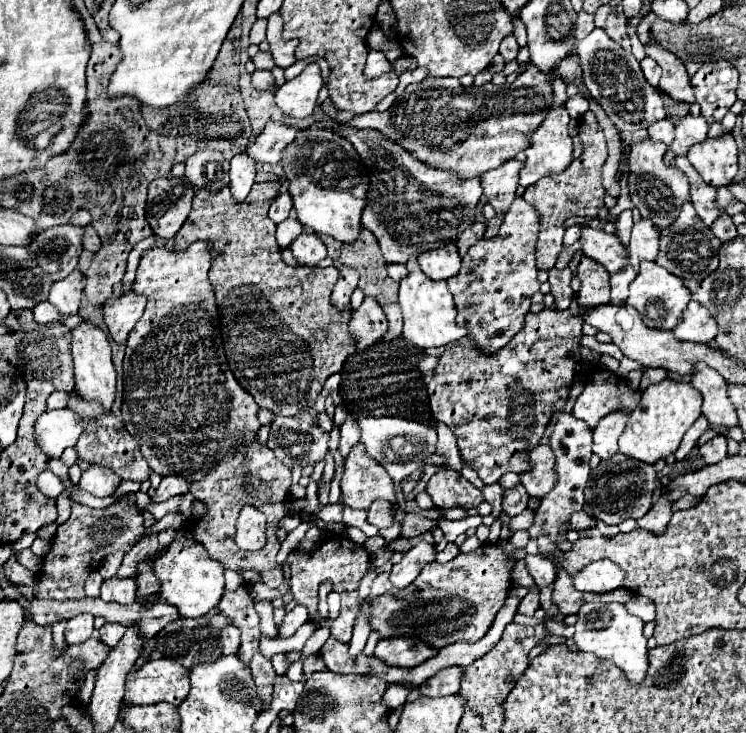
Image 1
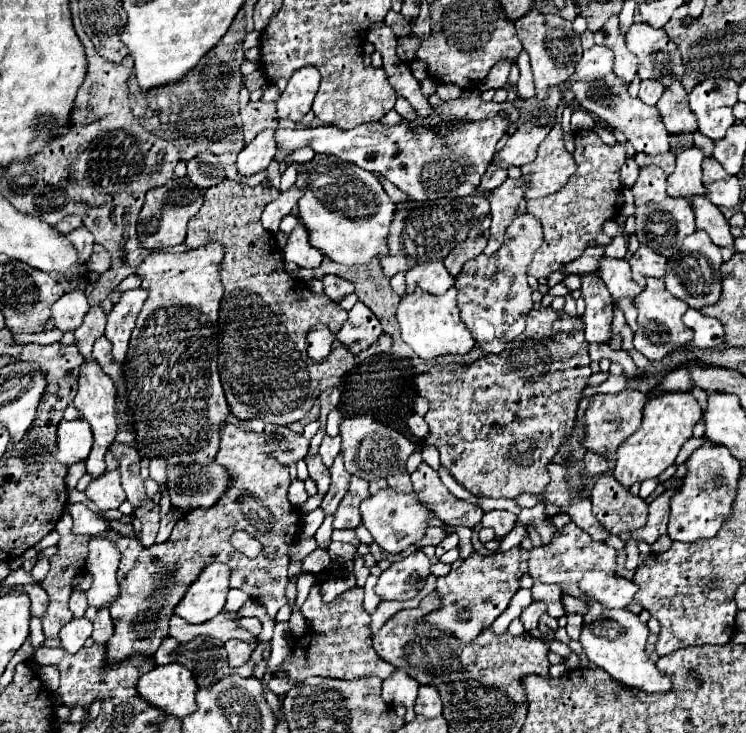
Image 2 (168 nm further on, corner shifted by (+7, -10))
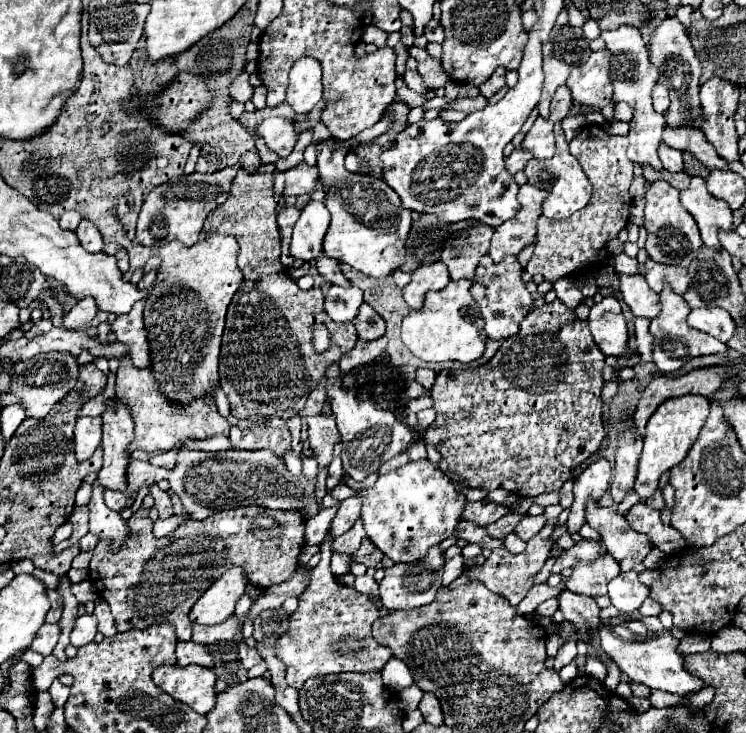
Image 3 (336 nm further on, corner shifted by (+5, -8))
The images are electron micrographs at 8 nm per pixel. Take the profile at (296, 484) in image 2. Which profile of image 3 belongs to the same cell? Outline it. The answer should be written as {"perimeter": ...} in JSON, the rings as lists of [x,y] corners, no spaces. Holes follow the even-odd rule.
{"perimeter":[[[288,452],[286,454],[286,468],[290,470],[292,476],[298,478],[302,474],[302,460],[300,460],[300,456],[294,454],[294,452]]]}

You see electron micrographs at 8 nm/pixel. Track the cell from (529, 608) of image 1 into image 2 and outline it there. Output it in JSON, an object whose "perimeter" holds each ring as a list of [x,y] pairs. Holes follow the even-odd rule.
{"perimeter":[[[532,602],[532,604],[522,612],[520,620],[524,622],[526,632],[530,632],[534,637],[547,643],[550,639],[554,638],[554,631],[550,629],[547,633],[542,633],[538,629],[538,620],[540,620],[542,614],[546,614],[546,604],[542,604],[542,602]]]}

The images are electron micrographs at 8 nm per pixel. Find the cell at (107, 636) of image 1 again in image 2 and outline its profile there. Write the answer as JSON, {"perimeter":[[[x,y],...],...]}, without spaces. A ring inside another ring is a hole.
{"perimeter":[[[102,608],[102,610],[98,610],[98,616],[96,616],[96,620],[94,620],[92,638],[94,638],[94,642],[98,642],[98,644],[106,644],[112,634],[114,634],[114,624],[112,624],[110,612],[108,612],[108,608]]]}

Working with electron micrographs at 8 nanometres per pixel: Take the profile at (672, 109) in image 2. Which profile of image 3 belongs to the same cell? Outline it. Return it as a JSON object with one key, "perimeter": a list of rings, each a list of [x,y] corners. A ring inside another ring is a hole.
{"perimeter":[[[666,124],[664,126],[664,142],[672,148],[692,152],[702,164],[706,164],[706,168],[720,168],[720,170],[728,168],[726,160],[720,158],[716,154],[716,150],[712,150],[712,144],[704,138],[704,132],[700,132],[698,128],[692,128],[692,126],[672,128]]]}

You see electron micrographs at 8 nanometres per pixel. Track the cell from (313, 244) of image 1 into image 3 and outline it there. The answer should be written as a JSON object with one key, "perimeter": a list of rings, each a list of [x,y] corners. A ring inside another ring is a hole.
{"perimeter":[[[308,202],[302,210],[290,242],[290,254],[304,262],[320,258],[324,230],[328,230],[328,210],[324,202]]]}

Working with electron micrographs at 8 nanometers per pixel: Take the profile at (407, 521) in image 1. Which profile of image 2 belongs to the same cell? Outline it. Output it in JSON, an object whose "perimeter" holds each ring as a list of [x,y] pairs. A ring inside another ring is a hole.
{"perimeter":[[[430,526],[430,530],[428,530],[426,536],[418,542],[418,546],[428,546],[428,544],[430,544],[430,546],[438,546],[438,544],[444,540],[446,534],[448,534],[448,532],[446,532],[444,528],[432,528],[432,526]]]}

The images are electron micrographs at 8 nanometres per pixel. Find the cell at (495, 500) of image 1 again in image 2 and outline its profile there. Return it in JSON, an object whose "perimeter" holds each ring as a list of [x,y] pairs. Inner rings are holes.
{"perimeter":[[[494,510],[494,512],[486,512],[486,514],[484,514],[482,526],[494,528],[494,530],[496,530],[496,536],[498,536],[498,538],[504,538],[504,536],[508,536],[508,534],[514,530],[516,520],[518,520],[518,516],[512,514],[512,512]]]}

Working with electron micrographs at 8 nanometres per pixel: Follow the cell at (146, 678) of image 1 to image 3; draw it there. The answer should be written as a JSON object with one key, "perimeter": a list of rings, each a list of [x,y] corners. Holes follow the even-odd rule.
{"perimeter":[[[158,666],[152,674],[156,686],[174,700],[188,704],[198,714],[208,714],[216,704],[216,674],[204,666]]]}

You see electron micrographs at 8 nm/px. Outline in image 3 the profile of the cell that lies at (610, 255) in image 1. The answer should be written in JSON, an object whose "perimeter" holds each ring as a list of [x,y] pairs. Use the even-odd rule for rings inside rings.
{"perimeter":[[[618,274],[620,292],[634,316],[654,318],[660,312],[658,294],[646,284],[642,274]]]}

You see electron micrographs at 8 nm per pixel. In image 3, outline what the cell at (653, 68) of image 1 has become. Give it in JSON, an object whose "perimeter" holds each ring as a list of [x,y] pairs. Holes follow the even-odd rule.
{"perimeter":[[[660,82],[652,90],[652,104],[654,104],[654,110],[656,112],[662,112],[664,114],[668,110],[668,104],[670,104],[668,102],[668,88],[664,84],[660,84]]]}

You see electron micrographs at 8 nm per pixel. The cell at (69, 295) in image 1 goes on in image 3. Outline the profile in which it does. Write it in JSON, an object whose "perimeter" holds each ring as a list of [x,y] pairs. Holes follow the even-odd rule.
{"perimeter":[[[82,298],[78,300],[70,312],[66,312],[62,316],[62,326],[64,328],[72,328],[72,330],[78,330],[78,328],[86,328],[90,326],[92,318],[96,316],[96,304],[92,298]]]}

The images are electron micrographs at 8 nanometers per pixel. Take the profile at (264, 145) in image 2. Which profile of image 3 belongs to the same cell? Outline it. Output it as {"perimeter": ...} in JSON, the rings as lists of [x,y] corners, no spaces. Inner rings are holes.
{"perimeter":[[[268,118],[268,120],[264,120],[256,128],[256,134],[262,136],[262,140],[266,142],[266,146],[270,150],[280,152],[282,158],[286,158],[296,144],[294,124],[288,122],[286,118]]]}

